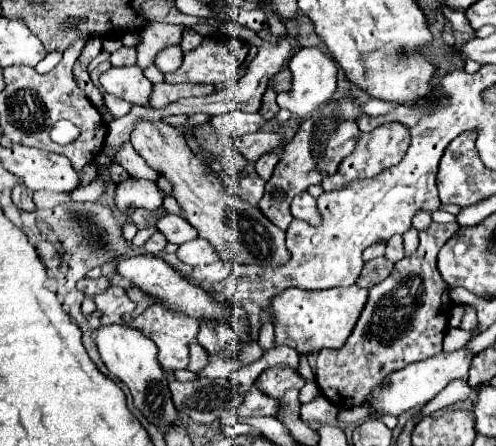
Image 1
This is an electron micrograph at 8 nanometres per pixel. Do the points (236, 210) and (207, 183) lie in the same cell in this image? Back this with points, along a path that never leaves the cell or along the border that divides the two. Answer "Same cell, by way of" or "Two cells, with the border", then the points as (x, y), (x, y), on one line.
Same cell, by way of (221, 198)

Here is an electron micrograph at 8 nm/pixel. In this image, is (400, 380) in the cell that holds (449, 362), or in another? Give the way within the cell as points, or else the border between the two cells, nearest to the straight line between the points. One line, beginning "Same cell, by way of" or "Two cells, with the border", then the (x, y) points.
Same cell, by way of (426, 371), (400, 385)

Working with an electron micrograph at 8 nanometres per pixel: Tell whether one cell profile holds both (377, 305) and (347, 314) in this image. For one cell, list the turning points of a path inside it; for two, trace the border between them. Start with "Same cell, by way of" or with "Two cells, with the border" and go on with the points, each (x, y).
Two cells, with the border (318, 352), (323, 349), (337, 350), (343, 347), (352, 330), (355, 329), (356, 322), (359, 321), (360, 314), (367, 304), (368, 290)

